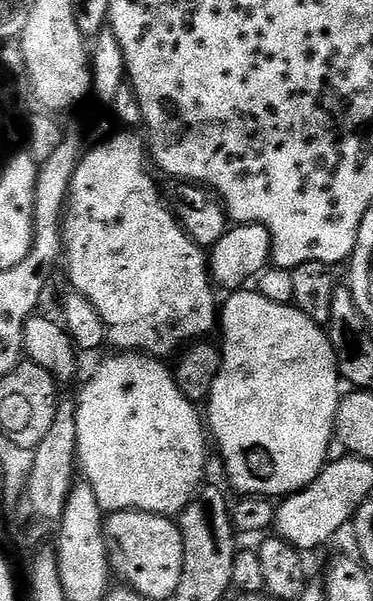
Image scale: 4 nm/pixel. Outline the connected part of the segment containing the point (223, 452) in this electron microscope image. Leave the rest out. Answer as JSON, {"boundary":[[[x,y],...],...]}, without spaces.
{"boundary":[[[241,288],[229,293],[228,298],[223,299],[222,313],[218,318],[218,334],[224,337],[224,342],[219,343],[220,348],[220,371],[212,385],[212,391],[208,393],[206,403],[206,426],[210,431],[211,441],[220,449],[220,458],[224,461],[224,470],[228,473],[230,481],[236,485],[236,490],[240,496],[255,496],[271,500],[283,500],[290,494],[295,494],[297,490],[305,490],[306,487],[319,476],[326,463],[329,461],[328,445],[334,442],[334,431],[336,429],[336,413],[340,407],[342,397],[342,379],[338,360],[334,356],[332,341],[328,339],[327,329],[323,325],[310,320],[310,317],[299,310],[296,305],[287,306],[286,304],[274,304],[266,300],[255,289]]]}

